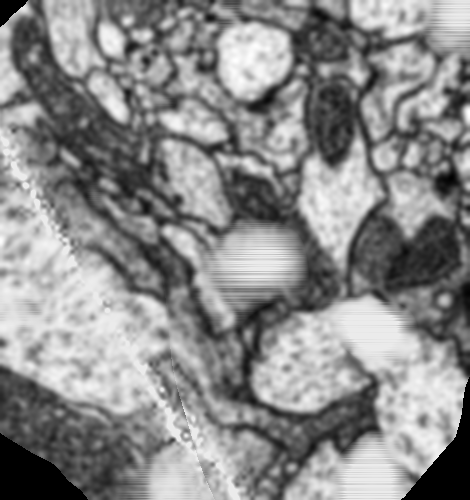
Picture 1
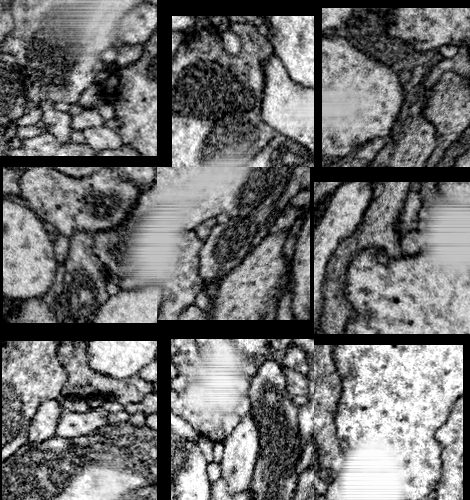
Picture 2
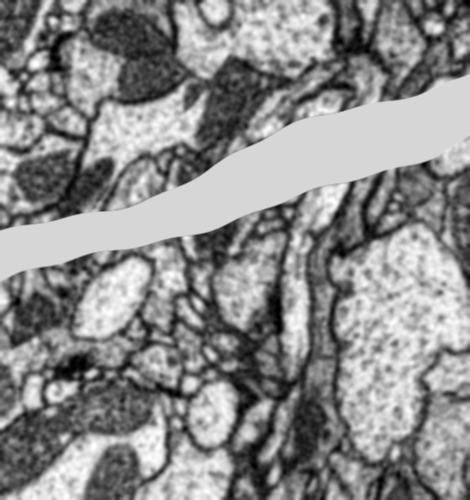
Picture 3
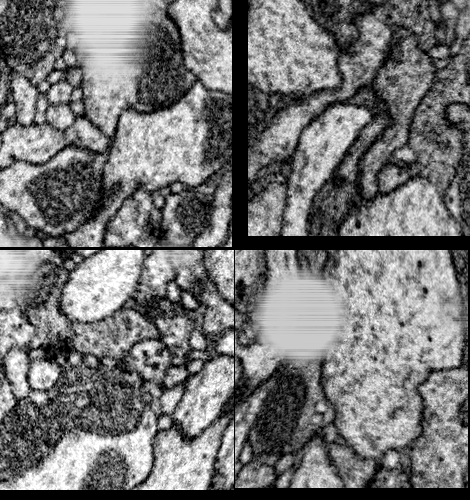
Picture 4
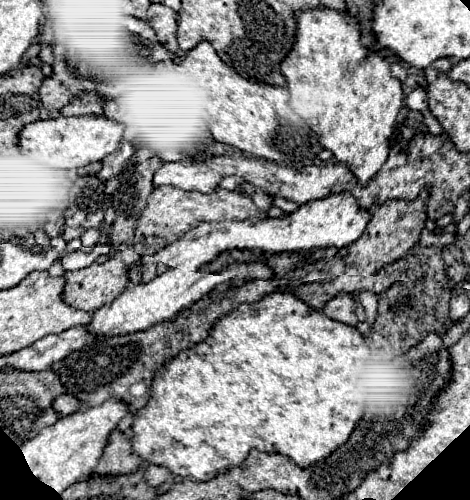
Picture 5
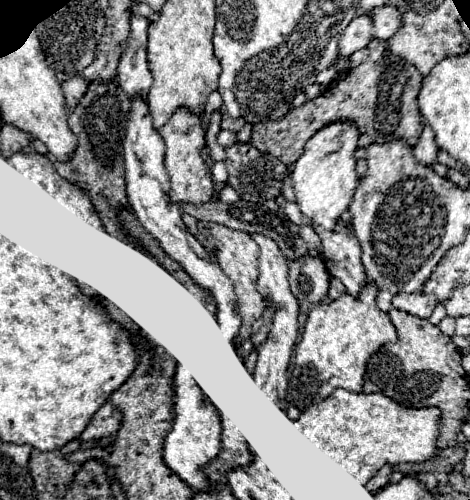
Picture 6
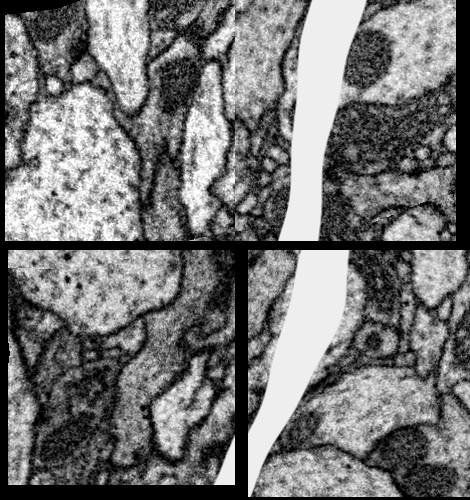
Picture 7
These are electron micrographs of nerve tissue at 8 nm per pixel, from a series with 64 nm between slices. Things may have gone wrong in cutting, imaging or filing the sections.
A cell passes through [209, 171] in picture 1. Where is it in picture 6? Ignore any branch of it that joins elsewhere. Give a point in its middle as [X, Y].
[231, 251]

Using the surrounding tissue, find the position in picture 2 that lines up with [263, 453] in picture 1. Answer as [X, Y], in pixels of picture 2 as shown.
[450, 83]

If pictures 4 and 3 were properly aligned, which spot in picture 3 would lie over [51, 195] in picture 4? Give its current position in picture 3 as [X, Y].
[34, 180]

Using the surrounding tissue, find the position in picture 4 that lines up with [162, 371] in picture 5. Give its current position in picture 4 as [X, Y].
[325, 377]

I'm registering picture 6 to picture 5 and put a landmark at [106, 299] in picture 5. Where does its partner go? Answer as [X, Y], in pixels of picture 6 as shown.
[164, 154]

